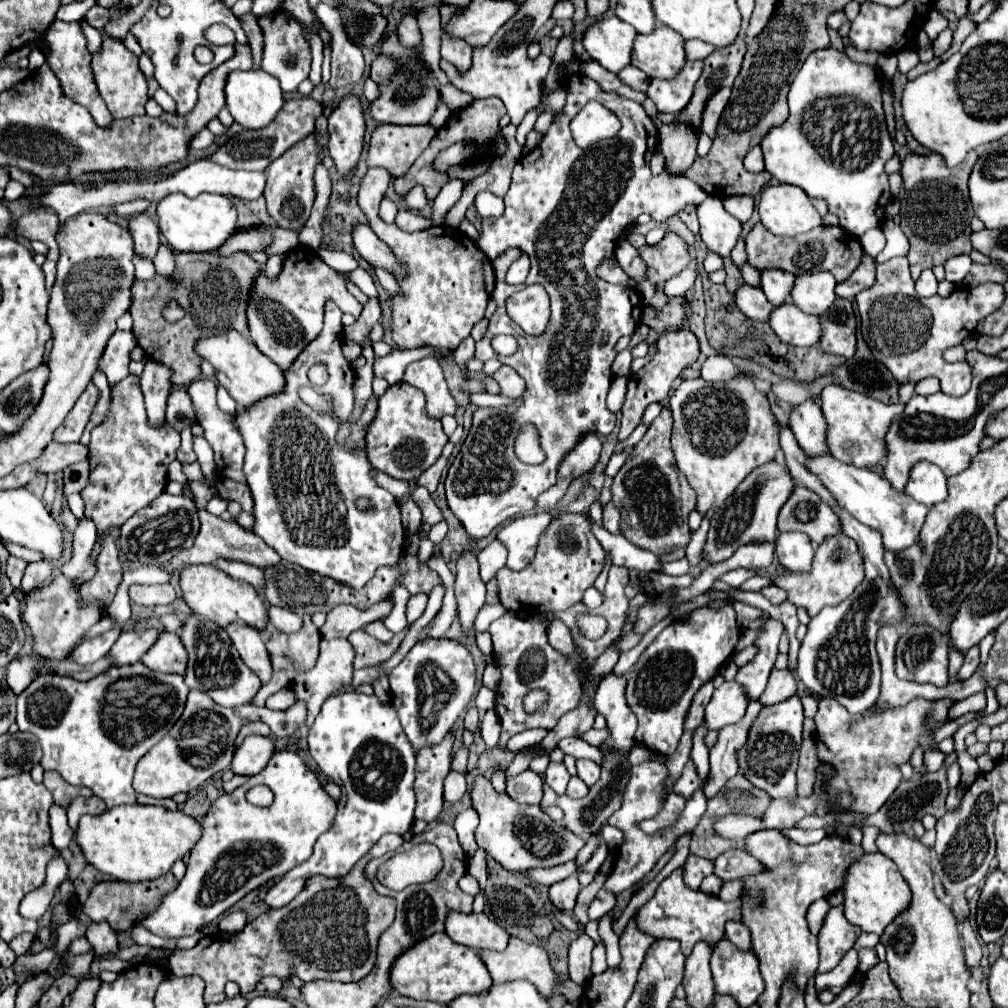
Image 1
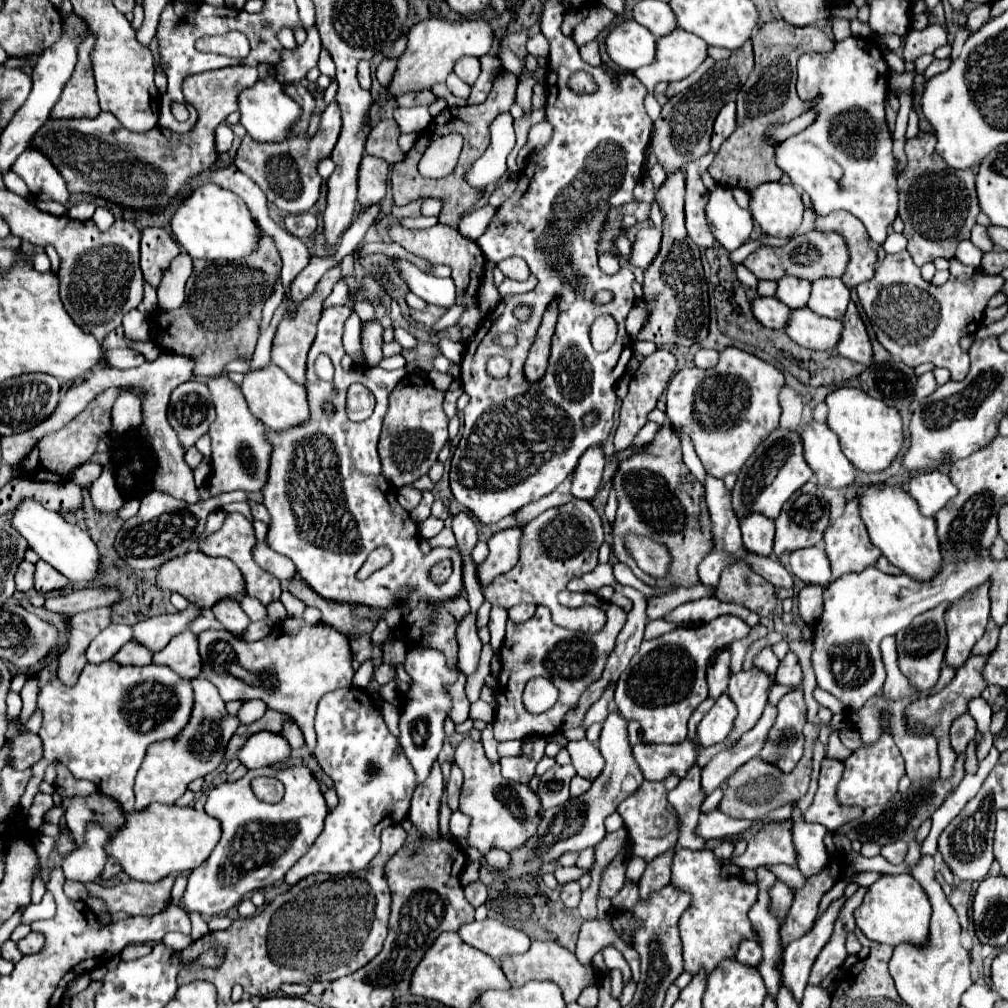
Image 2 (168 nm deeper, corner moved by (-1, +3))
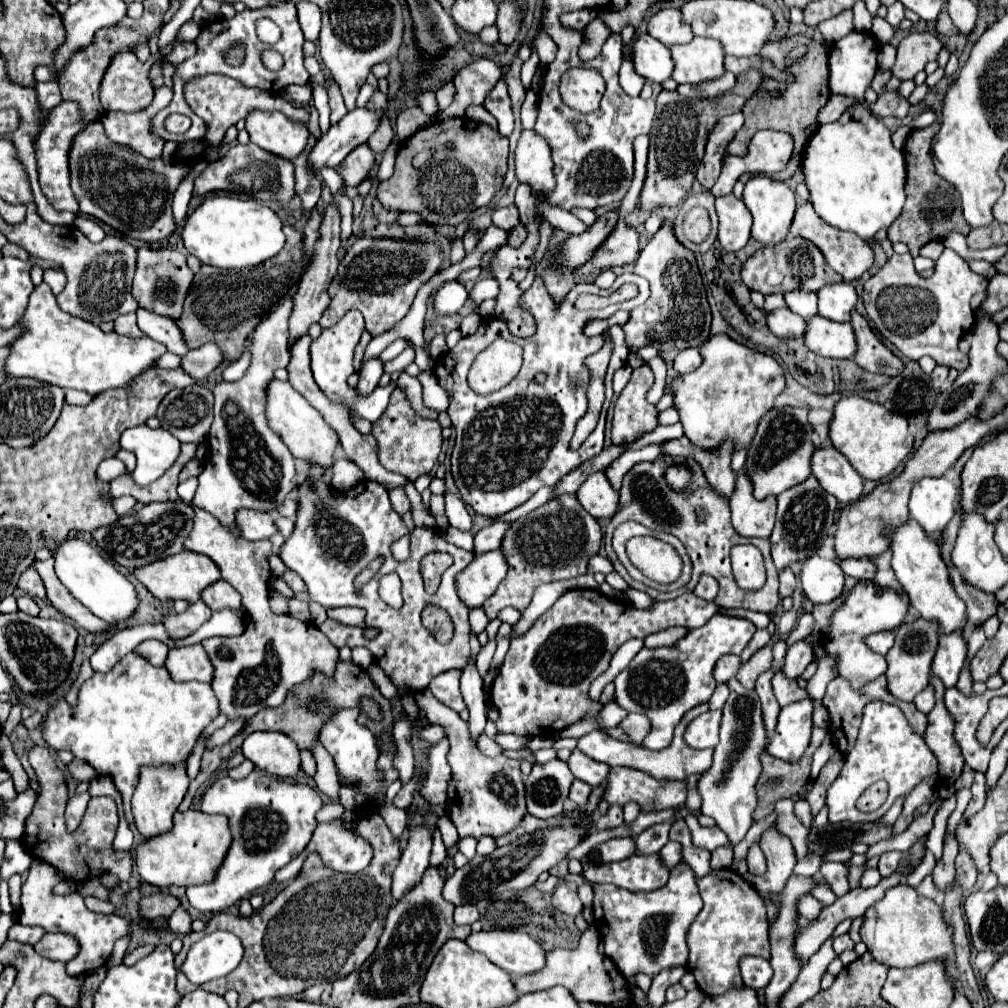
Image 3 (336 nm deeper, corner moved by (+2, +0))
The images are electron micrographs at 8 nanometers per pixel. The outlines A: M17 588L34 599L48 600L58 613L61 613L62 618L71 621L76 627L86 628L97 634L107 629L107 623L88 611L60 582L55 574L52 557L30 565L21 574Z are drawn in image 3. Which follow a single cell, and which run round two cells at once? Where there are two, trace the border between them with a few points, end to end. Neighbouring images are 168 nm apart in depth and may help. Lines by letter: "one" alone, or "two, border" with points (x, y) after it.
A: two, border (33, 565), (43, 584), (47, 599)

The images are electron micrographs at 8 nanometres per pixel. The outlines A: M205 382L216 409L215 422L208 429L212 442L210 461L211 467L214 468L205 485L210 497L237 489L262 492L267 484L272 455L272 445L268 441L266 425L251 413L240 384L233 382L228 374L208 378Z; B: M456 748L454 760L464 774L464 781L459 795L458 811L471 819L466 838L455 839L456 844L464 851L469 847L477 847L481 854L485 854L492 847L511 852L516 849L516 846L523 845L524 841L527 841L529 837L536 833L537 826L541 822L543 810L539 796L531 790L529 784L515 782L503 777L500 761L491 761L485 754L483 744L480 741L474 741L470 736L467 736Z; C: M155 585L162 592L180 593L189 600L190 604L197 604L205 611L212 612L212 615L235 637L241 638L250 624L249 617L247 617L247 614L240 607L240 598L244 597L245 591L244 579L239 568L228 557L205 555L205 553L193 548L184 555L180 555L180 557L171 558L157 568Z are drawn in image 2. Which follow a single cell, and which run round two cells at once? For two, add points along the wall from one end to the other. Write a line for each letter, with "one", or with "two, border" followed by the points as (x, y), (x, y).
A: one
B: one
C: two, border (239, 600), (230, 596), (224, 596), (209, 610)

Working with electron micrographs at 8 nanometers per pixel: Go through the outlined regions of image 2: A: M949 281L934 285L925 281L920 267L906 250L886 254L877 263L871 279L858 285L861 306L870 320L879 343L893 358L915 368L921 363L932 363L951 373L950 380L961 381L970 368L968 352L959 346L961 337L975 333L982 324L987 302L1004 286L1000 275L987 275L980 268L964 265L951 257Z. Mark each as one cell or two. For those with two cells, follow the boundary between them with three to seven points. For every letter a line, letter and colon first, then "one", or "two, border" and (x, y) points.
A: one

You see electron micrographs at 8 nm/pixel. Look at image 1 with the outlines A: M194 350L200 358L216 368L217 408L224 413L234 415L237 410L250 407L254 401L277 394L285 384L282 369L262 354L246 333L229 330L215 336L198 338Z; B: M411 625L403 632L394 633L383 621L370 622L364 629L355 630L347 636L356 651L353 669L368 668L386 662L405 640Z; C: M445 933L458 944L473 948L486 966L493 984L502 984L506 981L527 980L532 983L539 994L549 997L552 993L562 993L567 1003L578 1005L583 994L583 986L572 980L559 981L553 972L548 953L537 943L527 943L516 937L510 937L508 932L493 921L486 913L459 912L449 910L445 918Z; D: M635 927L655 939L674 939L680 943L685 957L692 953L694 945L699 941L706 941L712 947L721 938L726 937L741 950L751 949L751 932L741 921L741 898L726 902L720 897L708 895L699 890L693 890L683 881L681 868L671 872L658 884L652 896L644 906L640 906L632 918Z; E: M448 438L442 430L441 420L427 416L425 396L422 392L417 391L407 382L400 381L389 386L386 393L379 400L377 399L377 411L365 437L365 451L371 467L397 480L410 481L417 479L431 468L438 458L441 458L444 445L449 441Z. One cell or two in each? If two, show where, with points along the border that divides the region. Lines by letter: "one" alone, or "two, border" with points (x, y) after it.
A: two, border (218, 384), (232, 398), (238, 409)
B: two, border (362, 629), (375, 639), (384, 642), (388, 641), (394, 633)
C: two, border (510, 937), (505, 947), (500, 950), (484, 948), (478, 952)
D: two, border (740, 921), (728, 920), (724, 925), (725, 936)
E: one

